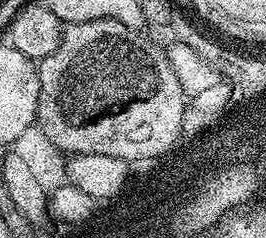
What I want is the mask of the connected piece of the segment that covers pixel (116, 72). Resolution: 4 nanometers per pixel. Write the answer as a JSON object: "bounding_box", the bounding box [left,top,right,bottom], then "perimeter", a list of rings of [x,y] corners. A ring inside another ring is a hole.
{"bounding_box":[36,19,186,161],"perimeter":[[[99,19],[98,21],[82,21],[81,23],[70,23],[64,28],[64,35],[60,39],[58,49],[50,53],[50,57],[39,60],[38,70],[40,72],[40,92],[38,93],[38,109],[36,110],[36,123],[40,125],[46,136],[60,153],[71,153],[72,155],[105,155],[106,157],[118,157],[125,161],[132,159],[145,159],[151,161],[156,158],[157,152],[164,151],[175,139],[179,131],[181,121],[181,109],[186,105],[186,96],[174,69],[168,60],[168,52],[162,46],[159,47],[152,39],[144,36],[143,30],[135,27],[122,25],[122,21],[113,19]]]}

